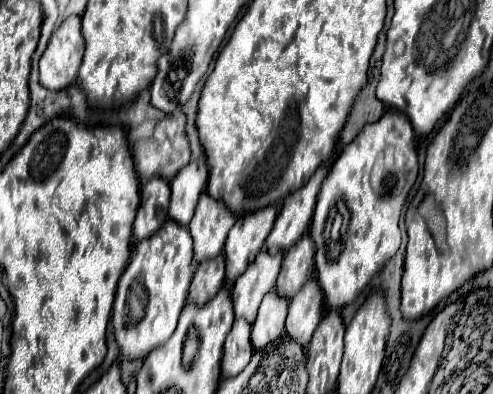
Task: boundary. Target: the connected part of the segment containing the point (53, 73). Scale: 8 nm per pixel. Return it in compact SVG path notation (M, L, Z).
M69 16L49 38L49 46L39 60L39 82L47 90L63 90L75 78L83 60L83 36L81 36L81 16Z

